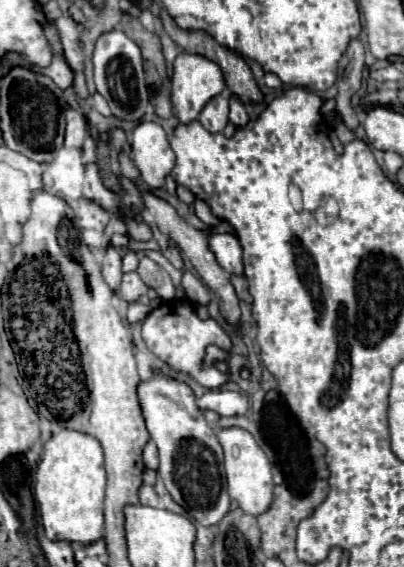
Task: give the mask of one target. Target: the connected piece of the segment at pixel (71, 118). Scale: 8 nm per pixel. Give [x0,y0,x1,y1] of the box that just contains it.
[66,108,86,148]

